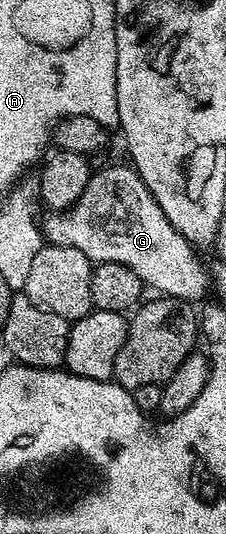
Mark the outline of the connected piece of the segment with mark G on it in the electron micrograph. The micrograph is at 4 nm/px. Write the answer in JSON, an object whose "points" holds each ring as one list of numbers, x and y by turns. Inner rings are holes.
{"points":[[129,163,100,169,68,209,51,211,48,216,40,225,49,243,72,246,91,262,120,262,135,272,147,289,155,288,155,293,187,302,207,299,210,276,201,258,194,256,195,245,188,243,164,216,164,210]]}

